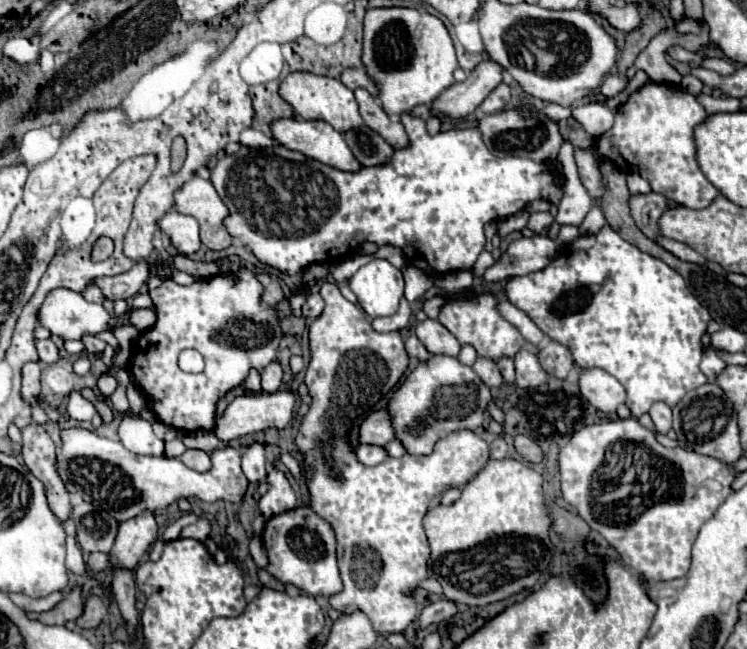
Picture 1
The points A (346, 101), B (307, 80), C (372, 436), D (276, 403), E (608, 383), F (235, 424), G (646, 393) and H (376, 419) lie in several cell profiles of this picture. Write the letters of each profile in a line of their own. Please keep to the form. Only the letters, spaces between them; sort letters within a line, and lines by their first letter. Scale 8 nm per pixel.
A B
C H
D F
E
G

